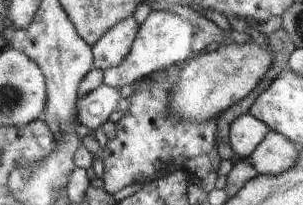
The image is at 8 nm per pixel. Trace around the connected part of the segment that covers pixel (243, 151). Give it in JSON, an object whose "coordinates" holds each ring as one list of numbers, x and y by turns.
{"coordinates":[[250,113,238,116,229,130,229,142,236,158,248,159,269,132,269,127,256,116]]}

